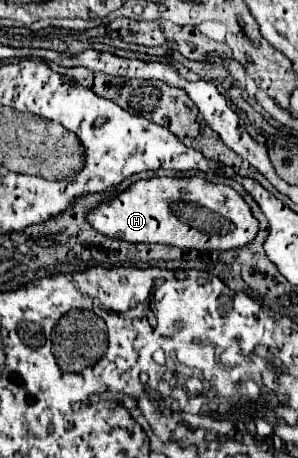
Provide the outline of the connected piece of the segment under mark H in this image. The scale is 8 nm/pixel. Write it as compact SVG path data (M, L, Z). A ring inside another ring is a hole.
M200 176L140 180L108 204L92 210L88 222L98 232L130 244L166 244L198 252L244 248L260 230L260 222L236 190L206 182Z

